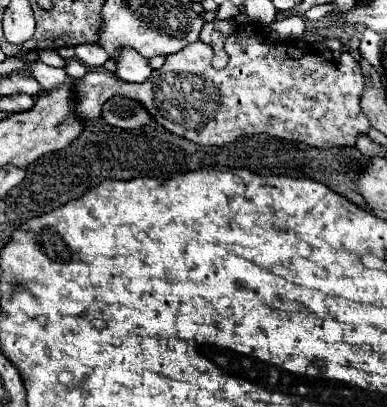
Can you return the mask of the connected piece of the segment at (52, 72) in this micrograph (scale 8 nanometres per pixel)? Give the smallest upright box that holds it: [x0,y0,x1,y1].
[27,60,69,88]

